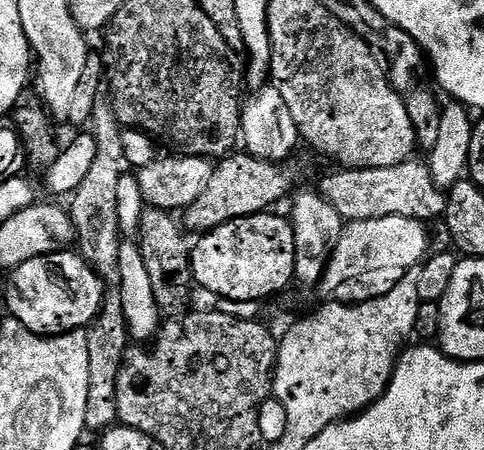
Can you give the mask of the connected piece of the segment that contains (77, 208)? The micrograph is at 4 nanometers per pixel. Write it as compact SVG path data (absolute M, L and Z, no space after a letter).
M98 101L94 105L90 134L96 143L94 163L90 165L90 173L86 173L82 185L78 185L78 189L71 196L70 214L79 254L84 256L92 270L104 280L105 288L108 288L105 290L104 304L100 306L96 320L86 331L86 349L90 352L90 393L86 401L84 426L89 432L103 433L118 423L118 377L120 366L124 363L124 354L130 346L127 319L123 315L122 293L116 289L120 285L118 255L122 242L118 221L118 181L122 181L122 177L129 170L128 151L124 148L125 132L116 120L111 102Z

